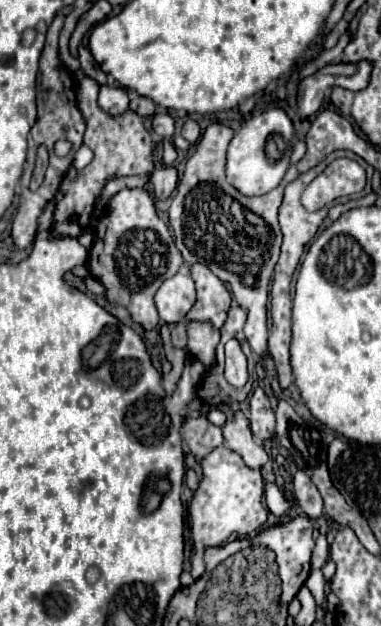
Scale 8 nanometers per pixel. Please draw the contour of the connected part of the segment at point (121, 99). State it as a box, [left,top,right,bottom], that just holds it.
[98,87,128,117]

